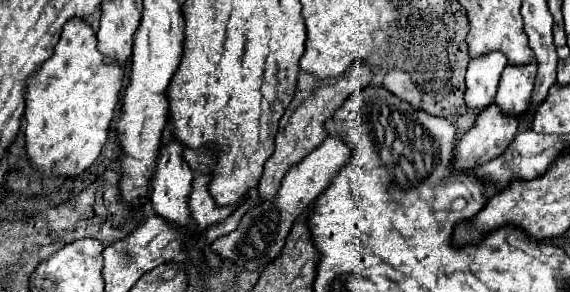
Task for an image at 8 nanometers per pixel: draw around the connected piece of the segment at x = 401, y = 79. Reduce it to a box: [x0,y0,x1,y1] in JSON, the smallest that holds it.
[383,70,423,110]

